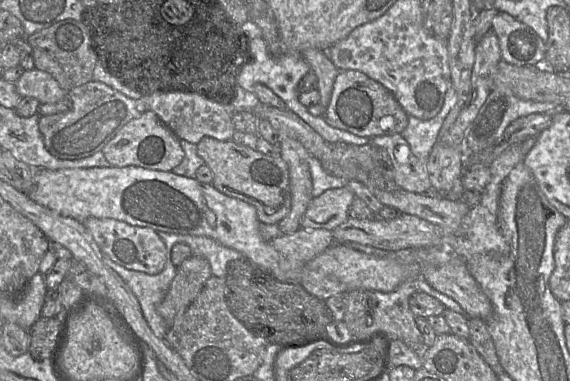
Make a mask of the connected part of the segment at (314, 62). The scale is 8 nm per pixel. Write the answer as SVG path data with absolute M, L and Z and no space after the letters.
M310 48L302 51L300 55L317 76L320 104L327 108L331 101L334 81L340 70L330 60L327 51Z

